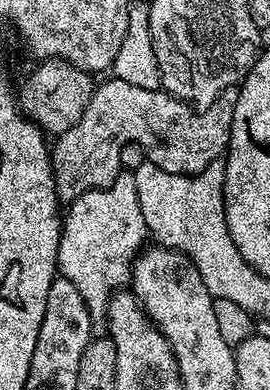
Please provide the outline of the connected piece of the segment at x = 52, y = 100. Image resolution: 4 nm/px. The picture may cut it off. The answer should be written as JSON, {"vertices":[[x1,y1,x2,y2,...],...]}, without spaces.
{"vertices":[[46,59,37,62,35,65,37,67,33,69,32,76,25,81,24,88,21,91,19,88,20,110,44,132,45,136,55,137,66,133,66,129,74,129,74,125,78,125,82,113,86,113,86,105,90,105,90,97,94,90,93,76,61,59]]}

